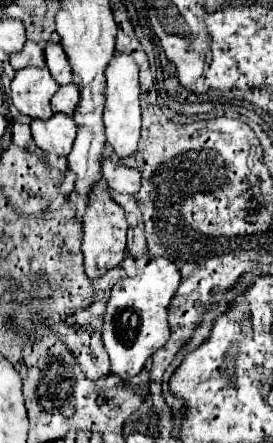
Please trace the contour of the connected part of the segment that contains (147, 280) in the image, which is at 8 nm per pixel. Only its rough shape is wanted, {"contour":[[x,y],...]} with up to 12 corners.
{"contour":[[147,261],[121,279],[103,343],[121,381],[169,339],[175,263]]}

